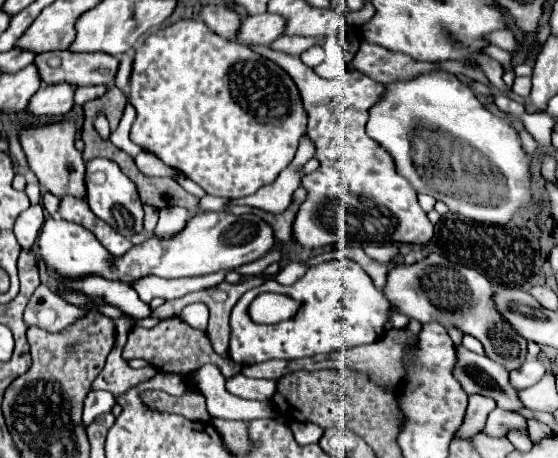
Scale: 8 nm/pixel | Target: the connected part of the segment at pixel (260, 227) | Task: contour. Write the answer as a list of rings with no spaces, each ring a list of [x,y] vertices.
[[[204,212],[196,218],[188,220],[186,230],[168,242],[156,242],[156,238],[148,238],[142,246],[134,246],[124,254],[124,258],[116,258],[104,250],[100,242],[96,242],[94,234],[80,224],[68,220],[46,218],[40,234],[38,246],[40,256],[46,266],[56,272],[78,278],[84,274],[104,274],[104,278],[120,278],[124,282],[134,282],[136,278],[154,274],[162,278],[186,278],[186,276],[202,276],[220,270],[234,270],[242,264],[250,264],[264,254],[268,254],[274,246],[274,230],[268,222],[258,218],[256,214],[232,216],[228,212]]]

